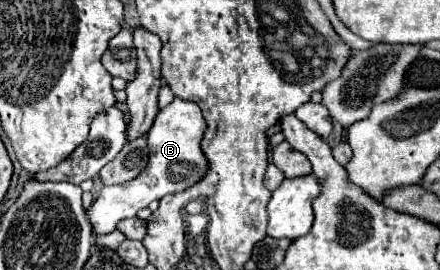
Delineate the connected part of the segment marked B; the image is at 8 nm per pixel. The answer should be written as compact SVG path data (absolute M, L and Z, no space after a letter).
M173 99L163 111L159 111L153 127L147 133L149 141L149 163L145 171L133 181L127 181L123 185L103 187L99 197L85 207L85 217L89 219L95 235L107 235L117 229L117 223L125 217L135 217L135 213L143 207L149 207L151 201L159 201L165 195L185 191L189 185L195 185L197 181L207 175L209 161L205 159L205 153L201 151L201 139L205 135L205 119L201 115L201 109L193 101L181 101Z

